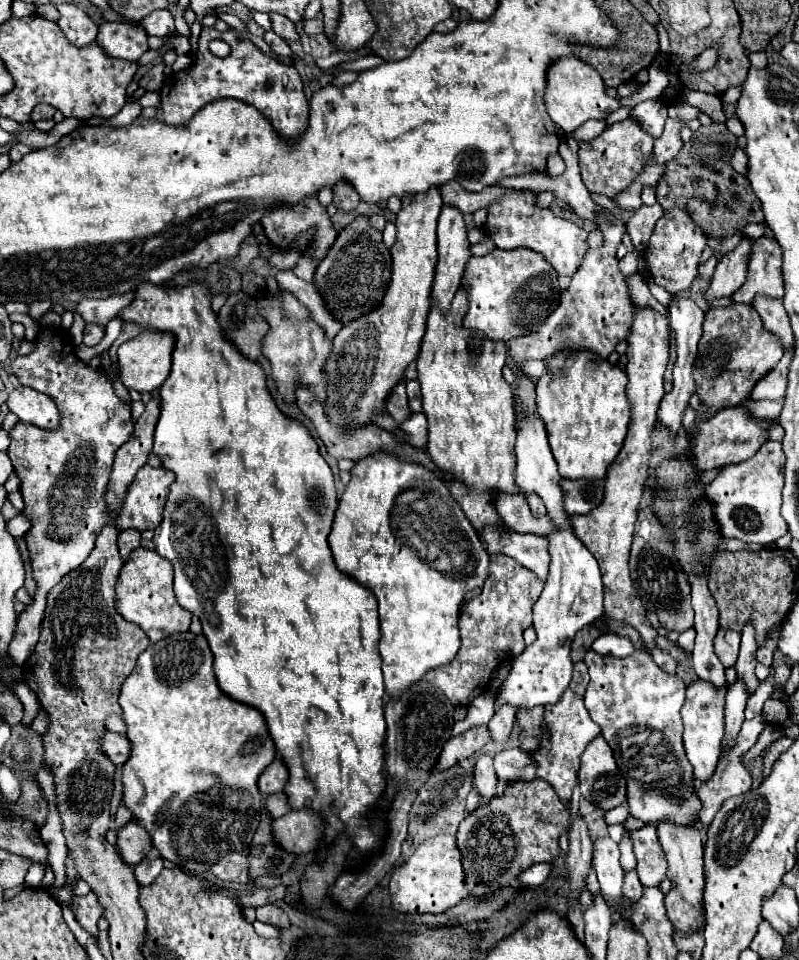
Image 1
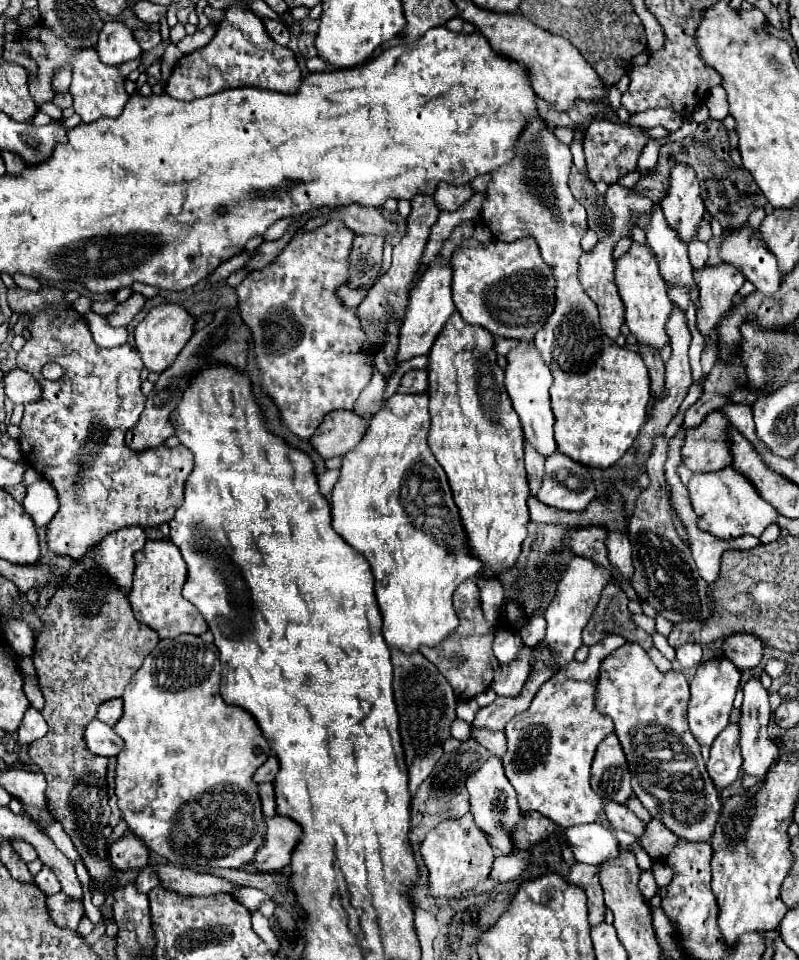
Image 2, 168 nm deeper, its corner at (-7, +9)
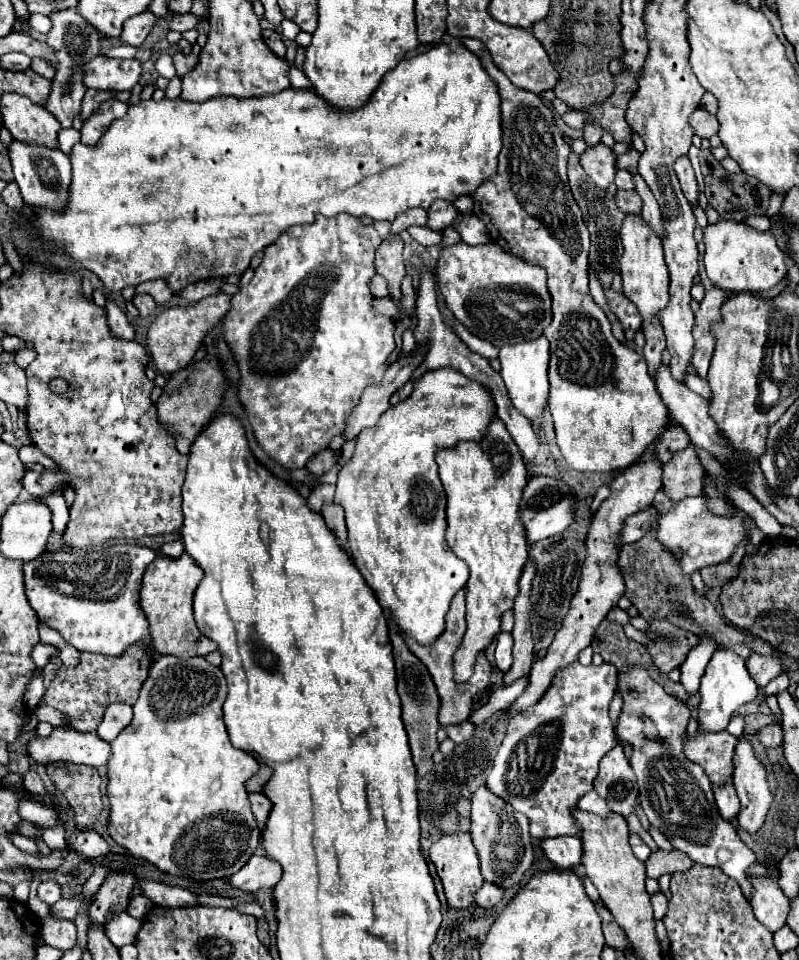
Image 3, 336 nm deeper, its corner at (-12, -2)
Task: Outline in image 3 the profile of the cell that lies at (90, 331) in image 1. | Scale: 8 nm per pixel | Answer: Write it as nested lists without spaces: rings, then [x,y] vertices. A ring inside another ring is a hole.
[[[136,295],[132,299],[132,303],[140,311],[140,317],[148,317],[148,315],[152,315],[156,311],[156,303],[154,303],[154,299],[150,295]]]

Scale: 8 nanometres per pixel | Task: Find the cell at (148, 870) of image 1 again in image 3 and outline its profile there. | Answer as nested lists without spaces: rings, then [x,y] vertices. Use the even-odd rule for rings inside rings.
[[[134,895],[134,897],[130,899],[126,911],[128,911],[132,917],[136,917],[136,919],[142,921],[152,907],[154,907],[154,903],[152,903],[148,897],[144,897],[144,895]]]

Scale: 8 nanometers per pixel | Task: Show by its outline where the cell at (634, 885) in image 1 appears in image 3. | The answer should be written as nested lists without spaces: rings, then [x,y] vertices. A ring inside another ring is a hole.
[[[654,893],[652,897],[650,897],[650,903],[652,903],[652,907],[654,907],[654,917],[656,919],[662,919],[664,915],[666,915],[666,897],[664,897],[664,893]]]

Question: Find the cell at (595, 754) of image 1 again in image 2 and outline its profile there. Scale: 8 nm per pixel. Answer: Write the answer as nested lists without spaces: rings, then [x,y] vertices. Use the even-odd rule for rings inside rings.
[[[609,734],[597,748],[591,766],[591,786],[601,798],[619,804],[625,804],[633,792],[627,760],[615,734]]]

